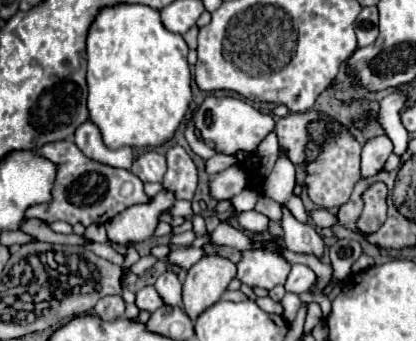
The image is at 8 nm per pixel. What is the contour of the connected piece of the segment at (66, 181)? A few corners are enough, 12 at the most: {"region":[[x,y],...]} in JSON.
{"region":[[73,140],[39,148],[59,166],[49,204],[27,218],[105,224],[149,200],[129,170]]}

